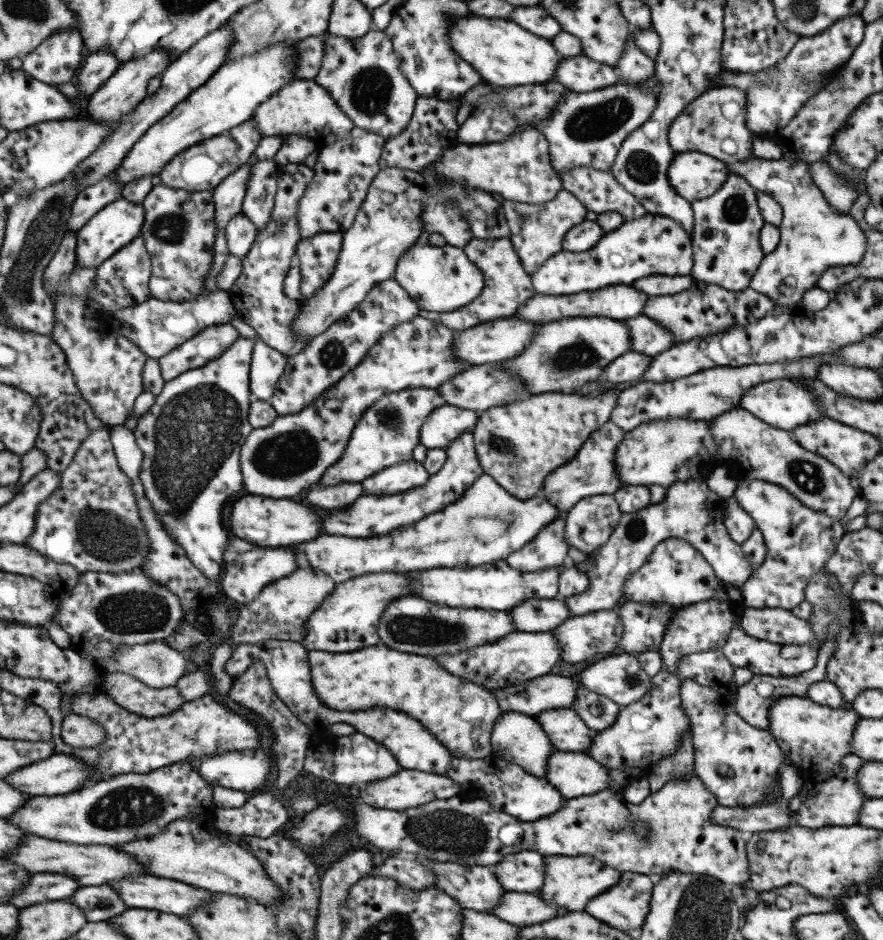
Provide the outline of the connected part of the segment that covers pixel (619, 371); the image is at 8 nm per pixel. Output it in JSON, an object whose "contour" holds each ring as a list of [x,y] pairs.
{"contour":[[[632,351],[625,352],[609,362],[602,376],[604,382],[611,385],[641,379],[649,364],[651,364],[651,356]]]}

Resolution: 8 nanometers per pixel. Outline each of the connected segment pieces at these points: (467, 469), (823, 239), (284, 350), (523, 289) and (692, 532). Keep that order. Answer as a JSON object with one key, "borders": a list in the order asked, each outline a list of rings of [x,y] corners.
{"borders":[[[[465,431],[454,438],[445,448],[446,457],[442,467],[435,474],[429,475],[425,484],[397,494],[363,494],[355,500],[355,506],[347,506],[339,512],[327,512],[315,508],[317,516],[323,516],[323,532],[325,534],[339,534],[349,538],[377,537],[387,534],[390,530],[406,528],[417,522],[426,514],[442,509],[443,505],[455,501],[472,482],[482,473],[478,463],[472,431]]],[[[755,157],[753,160],[747,160],[745,164],[737,162],[737,164],[727,165],[729,174],[736,174],[745,179],[749,186],[756,191],[767,193],[781,207],[782,217],[777,226],[780,237],[777,246],[762,256],[748,282],[748,286],[756,293],[768,296],[775,305],[797,305],[798,300],[806,290],[816,287],[815,281],[828,266],[845,266],[858,263],[865,252],[866,240],[857,223],[847,212],[841,214],[827,204],[821,191],[811,180],[810,168],[811,163],[791,158],[767,161]]],[[[289,163],[277,167],[276,193],[270,210],[270,221],[267,221],[264,229],[256,233],[251,248],[242,258],[241,274],[226,293],[240,321],[251,326],[263,344],[288,357],[297,354],[311,340],[296,336],[290,329],[292,318],[297,314],[300,303],[284,295],[283,279],[289,270],[300,238],[296,223],[298,200],[314,172],[304,163]]],[[[471,238],[466,246],[462,246],[462,251],[466,254],[467,260],[472,262],[482,274],[484,283],[481,292],[471,302],[455,311],[434,313],[419,309],[420,317],[458,332],[487,321],[511,316],[514,310],[534,293],[530,276],[525,274],[508,238]]],[[[689,479],[685,482],[675,481],[665,488],[665,496],[658,503],[649,503],[641,510],[622,513],[611,531],[609,538],[589,558],[594,560],[588,570],[588,587],[579,594],[561,598],[571,616],[581,616],[595,611],[614,609],[623,601],[622,584],[631,573],[634,573],[651,554],[653,547],[666,538],[680,538],[686,540],[709,563],[719,582],[740,587],[749,578],[751,566],[745,560],[740,546],[734,543],[727,534],[723,524],[723,505],[720,497],[711,492],[704,480]]]]}

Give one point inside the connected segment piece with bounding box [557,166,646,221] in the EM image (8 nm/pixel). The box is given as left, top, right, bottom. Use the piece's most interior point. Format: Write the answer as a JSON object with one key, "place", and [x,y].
{"place":[597,190]}

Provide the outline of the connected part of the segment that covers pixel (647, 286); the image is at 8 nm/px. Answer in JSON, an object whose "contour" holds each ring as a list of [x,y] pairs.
{"contour":[[[650,274],[643,278],[634,280],[630,286],[635,290],[647,294],[649,297],[675,294],[676,292],[689,288],[692,276],[688,275],[660,275]]]}

